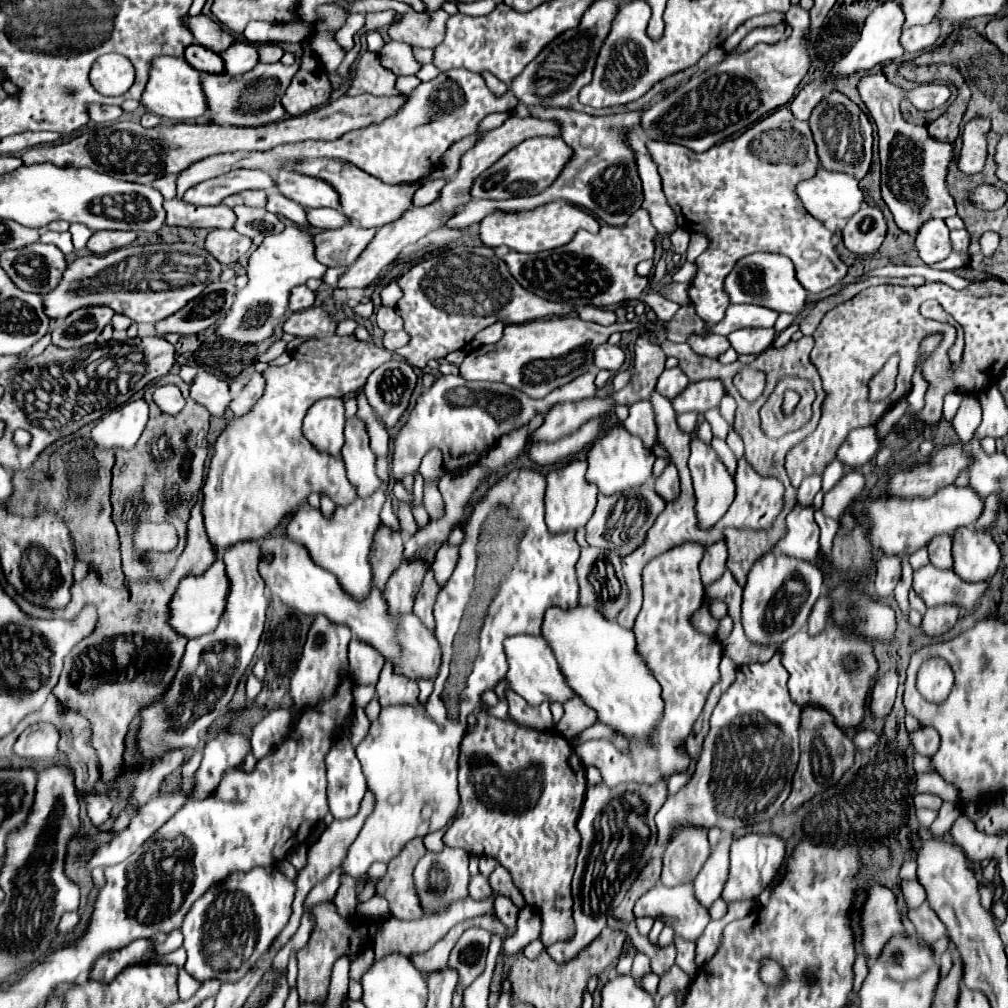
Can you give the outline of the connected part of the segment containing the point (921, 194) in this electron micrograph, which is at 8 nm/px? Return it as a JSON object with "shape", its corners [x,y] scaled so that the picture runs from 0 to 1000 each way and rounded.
{"shape":[[[874,71],[856,75],[850,83],[850,89],[870,123],[874,155],[874,194],[882,204],[888,222],[906,234],[908,228],[922,216],[947,214],[947,200],[938,185],[938,173],[939,163],[945,157],[945,145],[922,137],[918,125],[908,125],[896,119],[892,101],[898,97],[898,91],[880,81]]]}

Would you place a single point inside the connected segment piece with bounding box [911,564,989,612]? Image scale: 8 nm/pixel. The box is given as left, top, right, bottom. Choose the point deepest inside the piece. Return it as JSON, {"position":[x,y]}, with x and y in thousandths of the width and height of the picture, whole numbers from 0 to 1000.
{"position":[930,582]}

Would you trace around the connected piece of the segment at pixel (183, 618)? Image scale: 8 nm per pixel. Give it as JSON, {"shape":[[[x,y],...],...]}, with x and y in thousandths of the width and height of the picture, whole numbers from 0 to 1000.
{"shape":[[[213,556],[211,562],[207,562],[201,571],[184,571],[176,587],[172,589],[168,597],[168,621],[176,625],[176,629],[182,629],[182,633],[189,635],[193,631],[207,629],[215,623],[217,611],[223,603],[223,591],[225,591],[225,573],[223,573],[223,560],[221,556]]]}

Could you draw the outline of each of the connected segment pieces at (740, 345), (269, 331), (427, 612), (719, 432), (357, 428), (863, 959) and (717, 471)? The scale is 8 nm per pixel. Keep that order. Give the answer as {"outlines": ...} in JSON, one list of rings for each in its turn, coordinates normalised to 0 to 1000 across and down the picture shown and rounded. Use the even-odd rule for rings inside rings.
{"outlines":[[[[735,325],[723,331],[725,343],[731,347],[731,351],[755,351],[761,347],[767,337],[769,337],[769,327],[767,325]]],[[[285,224],[279,232],[269,232],[261,238],[261,242],[247,254],[247,264],[245,264],[245,274],[247,282],[234,292],[229,310],[215,321],[213,333],[217,337],[229,337],[235,341],[255,341],[271,333],[273,321],[281,315],[285,302],[287,302],[287,292],[293,284],[303,282],[307,276],[320,276],[324,270],[324,264],[316,262],[311,252],[311,240],[309,240],[309,230],[305,226],[297,224]],[[249,308],[265,308],[265,317],[261,321],[255,321],[251,325],[243,323],[241,313]]],[[[424,567],[424,571],[422,571],[418,583],[416,583],[416,589],[414,589],[414,593],[412,593],[410,609],[412,609],[426,625],[432,623],[432,615],[430,615],[430,599],[432,599],[434,587],[436,587],[436,581],[434,581],[430,569]]],[[[703,407],[697,411],[699,417],[705,421],[705,427],[707,427],[707,433],[713,433],[713,435],[721,435],[721,429],[723,429],[723,421],[717,417],[717,413],[713,411],[713,407]]],[[[354,413],[346,415],[342,421],[342,442],[338,450],[344,474],[354,484],[354,492],[364,494],[380,482],[372,470],[372,450],[366,442],[364,423]]],[[[852,946],[850,948],[850,952],[848,952],[848,958],[846,958],[846,964],[848,964],[848,984],[854,980],[854,974],[858,972],[858,968],[860,968],[860,948],[858,946]]],[[[693,435],[686,438],[684,466],[688,474],[688,484],[689,484],[691,522],[695,522],[695,526],[703,526],[707,520],[711,520],[719,512],[719,506],[725,502],[727,490],[729,490],[729,478],[727,478],[727,472],[719,466],[719,460],[711,454],[711,448],[707,446],[707,442],[695,438]]]]}

